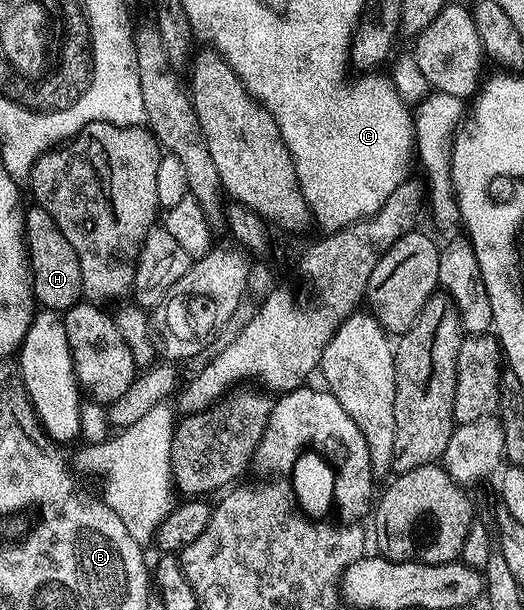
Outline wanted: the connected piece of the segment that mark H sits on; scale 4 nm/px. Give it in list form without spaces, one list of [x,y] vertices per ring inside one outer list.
[[[39,206],[29,207],[24,214],[24,246],[28,249],[28,270],[32,274],[32,295],[36,298],[36,303],[41,309],[63,314],[75,304],[81,303],[84,296],[82,286],[82,266],[78,266],[78,254],[70,242],[66,242],[66,234],[58,230],[54,218],[46,214]]]

